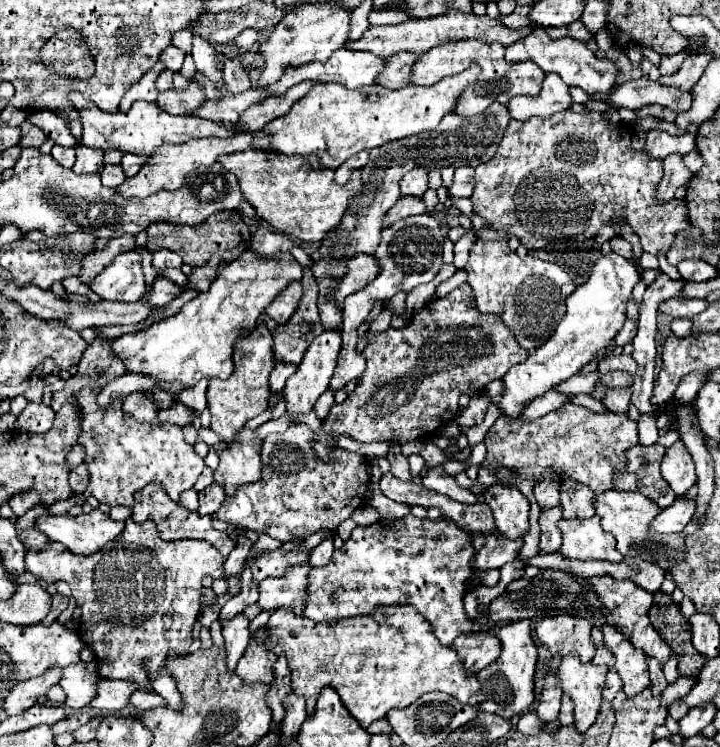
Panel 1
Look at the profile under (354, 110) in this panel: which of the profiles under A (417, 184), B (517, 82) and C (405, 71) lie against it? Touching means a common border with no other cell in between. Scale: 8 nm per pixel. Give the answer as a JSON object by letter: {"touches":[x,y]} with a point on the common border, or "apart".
{"A":"apart","B":{"touches":[455,74]},"C":{"touches":[391,89]}}

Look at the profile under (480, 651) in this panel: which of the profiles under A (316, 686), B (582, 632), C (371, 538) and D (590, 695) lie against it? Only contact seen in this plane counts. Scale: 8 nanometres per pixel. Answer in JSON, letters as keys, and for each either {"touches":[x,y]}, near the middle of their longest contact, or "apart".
{"A":{"touches":[461,661]},"B":"apart","C":{"touches":[458,636]},"D":"apart"}

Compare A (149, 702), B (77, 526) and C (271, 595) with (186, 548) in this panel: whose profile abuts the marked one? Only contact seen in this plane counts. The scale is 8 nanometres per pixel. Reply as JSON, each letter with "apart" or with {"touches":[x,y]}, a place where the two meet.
{"A":{"touches":[159,696]},"B":{"touches":[90,554]},"C":"apart"}

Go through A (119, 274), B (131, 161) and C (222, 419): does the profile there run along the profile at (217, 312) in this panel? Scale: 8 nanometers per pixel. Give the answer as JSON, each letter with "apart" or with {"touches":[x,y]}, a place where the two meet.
{"A":"apart","B":"apart","C":{"touches":[232,361]}}

